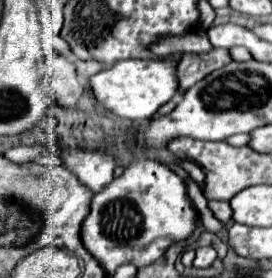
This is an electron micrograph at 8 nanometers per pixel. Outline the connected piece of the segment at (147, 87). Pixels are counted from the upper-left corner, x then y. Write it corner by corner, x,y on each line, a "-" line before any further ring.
126,59
116,61
110,69
100,71
90,77
90,89
94,91
98,103
108,111
124,119
150,119
158,107
168,103
178,93
178,63
174,61
156,61
156,59

